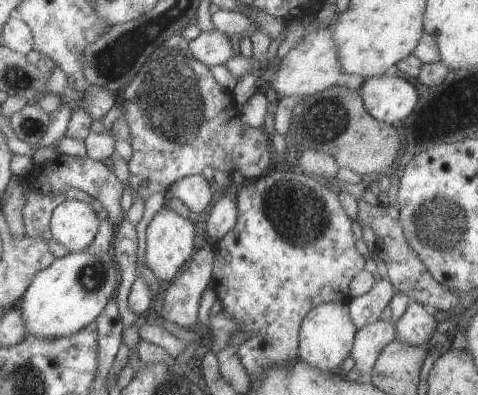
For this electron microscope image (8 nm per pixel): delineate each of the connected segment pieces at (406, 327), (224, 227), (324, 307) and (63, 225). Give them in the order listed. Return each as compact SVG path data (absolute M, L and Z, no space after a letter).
M411 302L405 313L395 322L398 340L416 345L426 345L436 332L436 319L430 315L423 304Z
M224 195L205 212L207 242L212 246L224 238L234 225L238 216L237 202Z
M348 302L319 304L310 310L302 321L299 332L298 358L316 369L339 371L342 362L351 354L357 330L349 313Z
M68 199L53 214L55 238L72 252L86 251L86 246L98 234L100 220L90 204L78 199Z

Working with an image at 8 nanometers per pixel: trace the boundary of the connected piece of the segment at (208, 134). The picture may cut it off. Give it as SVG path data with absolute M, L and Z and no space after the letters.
M181 34L172 35L150 54L131 83L118 94L130 129L127 141L133 148L128 184L134 196L143 198L144 202L155 192L165 194L173 182L197 175L206 166L230 174L237 170L245 180L261 177L276 166L270 158L268 140L262 129L252 128L242 122L232 92L223 89L214 79L210 67L190 52L189 42Z

